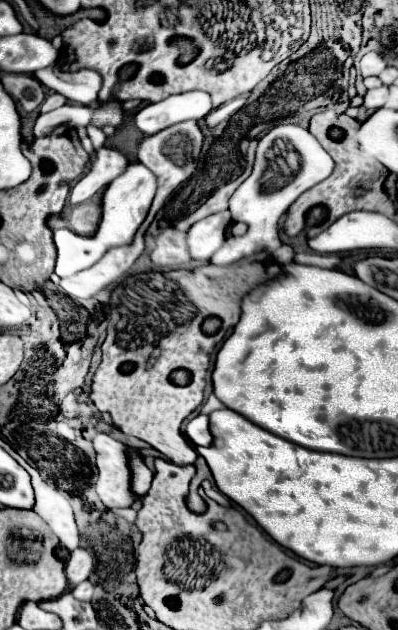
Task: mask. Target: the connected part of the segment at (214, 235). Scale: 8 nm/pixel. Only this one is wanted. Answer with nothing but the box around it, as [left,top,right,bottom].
[186,211,230,263]

